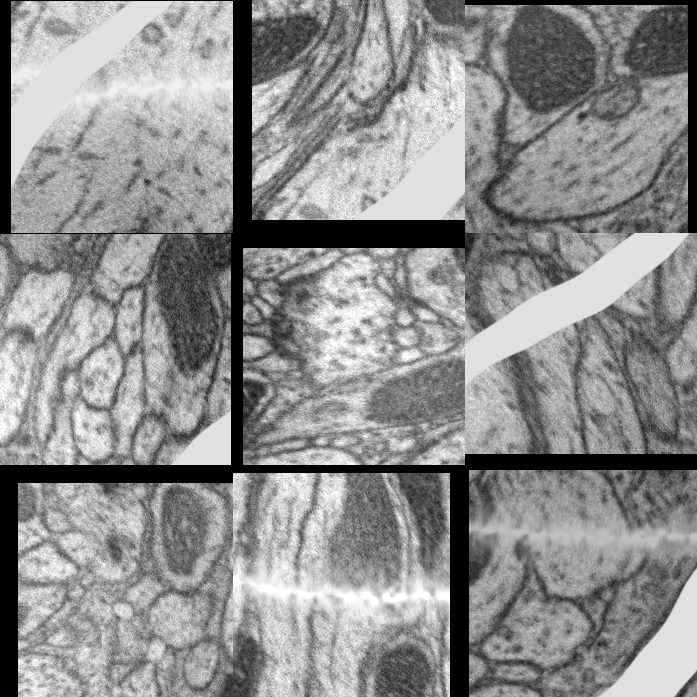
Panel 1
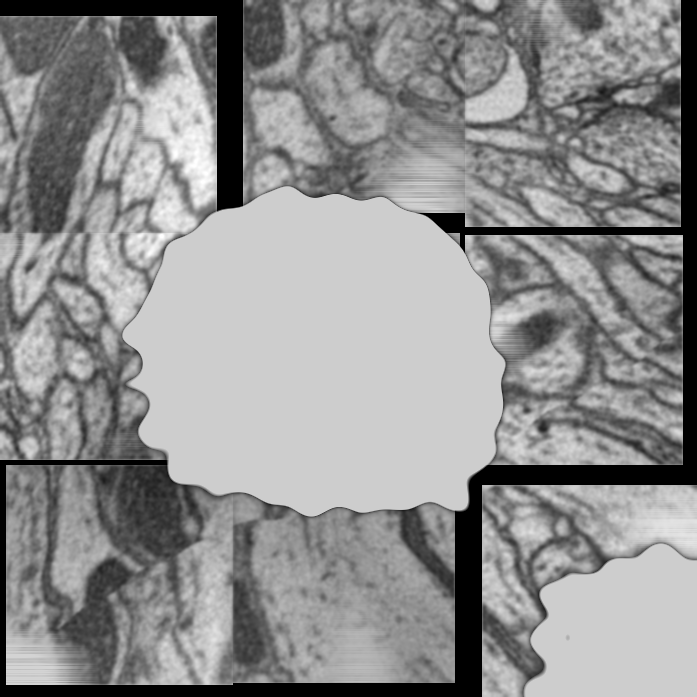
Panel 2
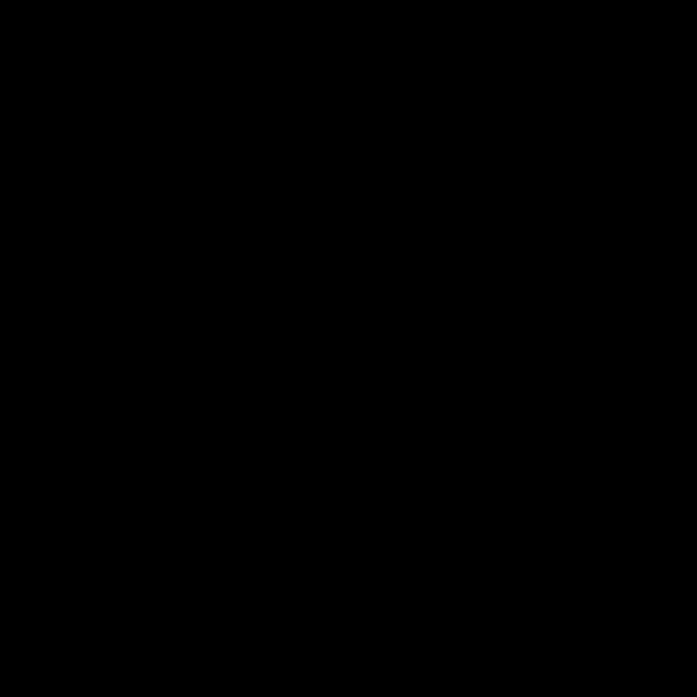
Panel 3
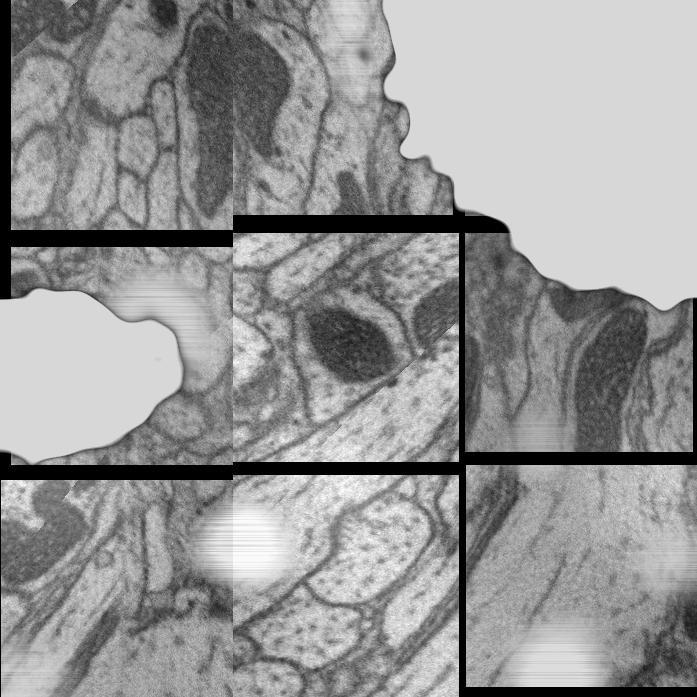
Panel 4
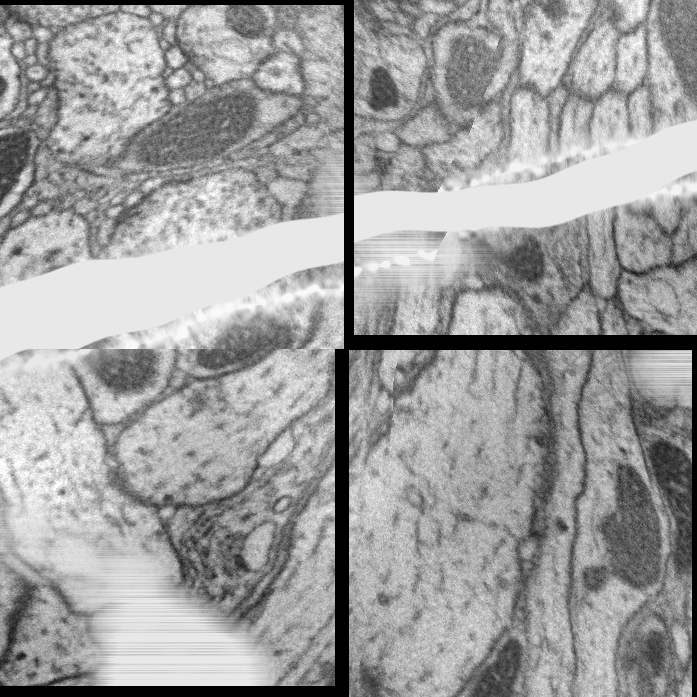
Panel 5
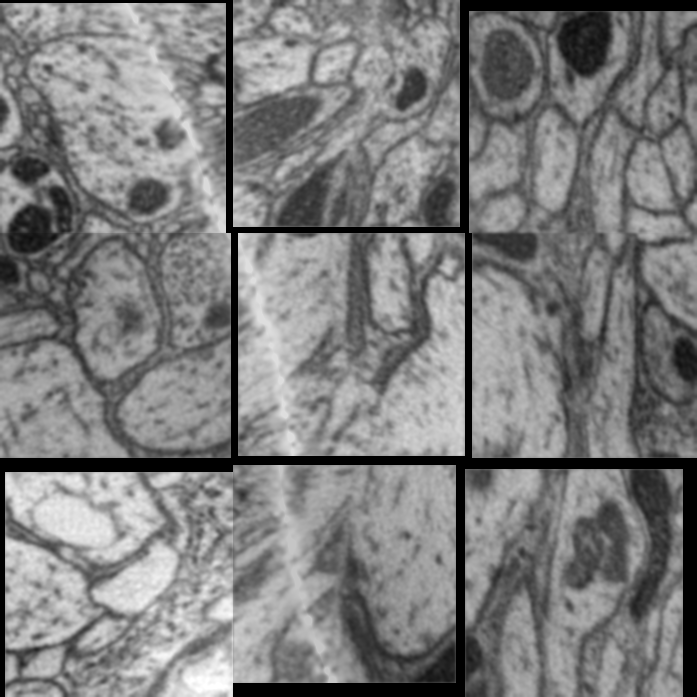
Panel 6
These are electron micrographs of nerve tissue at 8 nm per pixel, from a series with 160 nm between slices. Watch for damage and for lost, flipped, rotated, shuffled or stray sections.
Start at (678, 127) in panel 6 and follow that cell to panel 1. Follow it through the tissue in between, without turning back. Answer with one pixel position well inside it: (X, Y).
(130, 412)

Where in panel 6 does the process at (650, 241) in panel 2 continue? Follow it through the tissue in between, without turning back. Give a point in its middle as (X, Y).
(117, 323)

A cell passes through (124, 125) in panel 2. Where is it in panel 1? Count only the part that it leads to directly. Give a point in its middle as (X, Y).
(129, 328)

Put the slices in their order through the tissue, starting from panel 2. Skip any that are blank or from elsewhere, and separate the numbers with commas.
2, 4, 1, 5, 6

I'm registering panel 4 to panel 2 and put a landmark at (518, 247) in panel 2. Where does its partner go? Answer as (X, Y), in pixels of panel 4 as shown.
(389, 265)

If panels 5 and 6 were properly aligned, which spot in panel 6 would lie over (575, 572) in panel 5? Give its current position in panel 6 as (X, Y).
(538, 567)

